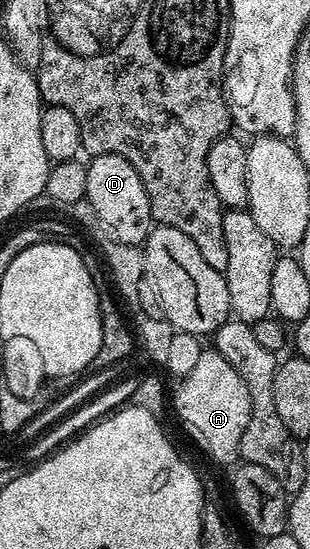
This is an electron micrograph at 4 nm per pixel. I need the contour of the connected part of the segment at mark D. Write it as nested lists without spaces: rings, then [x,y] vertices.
[[[96,155],[86,164],[87,169],[87,180],[85,181],[85,189],[87,190],[85,196],[86,206],[91,206],[91,211],[96,215],[97,218],[100,219],[101,222],[104,223],[105,226],[108,227],[109,230],[112,231],[114,242],[116,243],[124,243],[125,245],[133,245],[134,247],[138,247],[147,241],[147,234],[151,232],[151,228],[153,226],[153,220],[151,218],[151,210],[149,209],[149,197],[145,193],[145,185],[141,185],[141,177],[137,177],[137,169],[133,169],[133,165],[129,165],[129,161],[125,161],[125,157],[121,157],[120,155]]]

